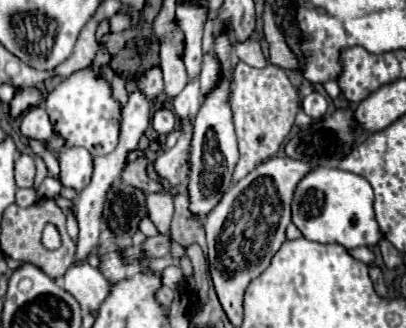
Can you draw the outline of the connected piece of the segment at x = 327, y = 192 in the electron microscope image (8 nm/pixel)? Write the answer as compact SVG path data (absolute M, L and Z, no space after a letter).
M316 167L300 181L292 201L292 221L310 241L320 243L340 243L346 249L354 247L374 247L382 233L374 219L374 191L370 183L350 171Z

